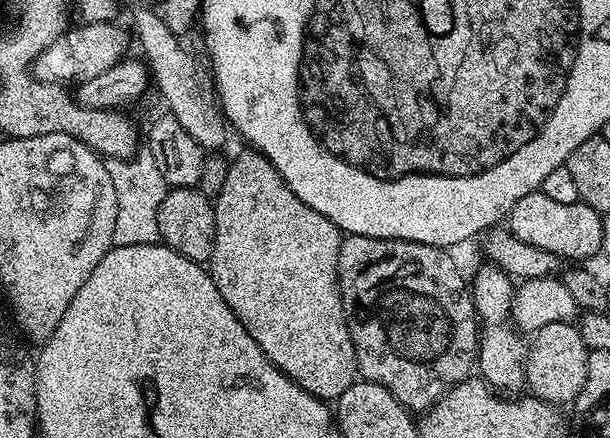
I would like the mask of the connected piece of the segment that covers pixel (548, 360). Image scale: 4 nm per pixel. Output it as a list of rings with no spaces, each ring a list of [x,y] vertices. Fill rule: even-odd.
[[[559,320],[550,322],[550,326],[542,326],[528,344],[528,359],[524,365],[527,391],[536,399],[557,406],[564,406],[567,400],[568,403],[575,401],[588,377],[589,351],[575,323]]]

